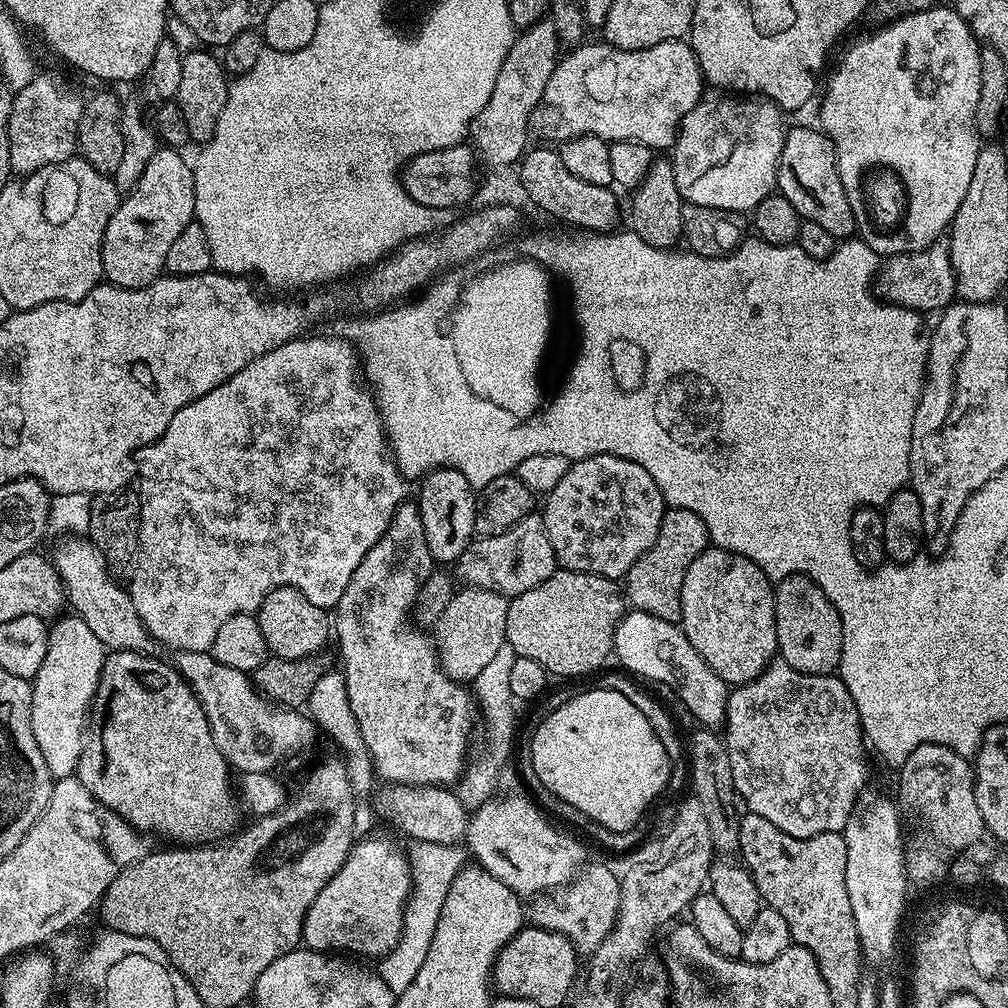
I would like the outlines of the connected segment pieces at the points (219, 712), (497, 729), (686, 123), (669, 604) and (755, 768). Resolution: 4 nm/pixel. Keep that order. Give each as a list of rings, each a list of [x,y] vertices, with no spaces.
[[[182,652],[175,658],[177,659],[174,660],[175,667],[185,682],[196,691],[198,702],[204,708],[218,750],[237,773],[272,772],[287,756],[296,756],[303,748],[311,746],[312,730],[314,731],[312,720],[295,707],[283,707],[267,696],[261,695],[250,679],[249,673],[234,670],[230,666],[222,666],[222,662],[218,662],[206,652]]]
[[[504,643],[494,654],[493,660],[489,661],[482,673],[478,674],[478,678],[472,681],[472,690],[481,704],[486,710],[486,718],[488,720],[488,736],[490,738],[488,750],[488,768],[482,768],[474,778],[475,784],[471,780],[463,777],[458,784],[457,796],[461,804],[469,811],[476,811],[489,800],[493,799],[497,794],[519,795],[524,788],[524,782],[518,774],[516,762],[514,760],[514,744],[516,742],[516,707],[513,698],[513,691],[510,690],[511,667],[514,666],[517,655],[516,651],[508,643]]]
[[[724,98],[696,104],[681,122],[676,142],[670,149],[674,178],[678,182],[680,197],[688,204],[717,208],[723,212],[751,213],[762,198],[777,191],[776,171],[786,135],[782,109],[763,98]]]
[[[668,508],[662,518],[662,526],[658,530],[658,538],[654,546],[630,566],[622,588],[626,600],[635,611],[654,614],[654,618],[662,618],[662,622],[679,625],[682,618],[682,582],[686,578],[686,570],[690,570],[690,562],[698,558],[710,546],[708,527],[690,510]]]
[[[773,659],[767,664],[764,673],[750,682],[733,687],[728,694],[728,719],[726,721],[726,743],[730,754],[730,774],[734,778],[734,788],[737,797],[742,801],[743,807],[749,812],[766,818],[766,822],[774,822],[778,830],[790,834],[794,838],[814,838],[818,834],[827,832],[843,833],[846,822],[850,818],[850,810],[854,810],[854,802],[865,791],[868,780],[868,756],[864,753],[866,741],[864,727],[860,724],[858,706],[854,706],[854,698],[850,696],[850,690],[846,690],[843,680],[839,675],[815,676],[814,674],[802,674],[794,670],[785,660]]]

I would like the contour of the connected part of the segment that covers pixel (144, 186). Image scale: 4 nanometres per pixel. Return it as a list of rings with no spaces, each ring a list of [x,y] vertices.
[[[167,146],[157,147],[154,158],[146,162],[146,170],[142,170],[142,178],[133,186],[131,192],[121,199],[114,210],[110,222],[106,226],[106,234],[102,242],[103,279],[118,288],[144,288],[148,284],[159,280],[165,271],[164,263],[170,245],[186,230],[186,226],[193,223],[194,210],[194,174],[193,165],[180,157],[177,149]]]

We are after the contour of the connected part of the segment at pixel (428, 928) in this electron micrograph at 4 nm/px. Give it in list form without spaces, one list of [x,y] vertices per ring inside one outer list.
[[[419,840],[413,841],[410,846],[408,853],[413,884],[412,895],[404,908],[403,934],[400,935],[399,946],[391,952],[396,956],[396,976],[404,976],[404,980],[408,980],[409,984],[418,974],[419,967],[429,953],[430,942],[433,941],[434,930],[437,929],[438,918],[441,917],[443,903],[449,896],[450,886],[470,858],[467,849],[453,844]]]

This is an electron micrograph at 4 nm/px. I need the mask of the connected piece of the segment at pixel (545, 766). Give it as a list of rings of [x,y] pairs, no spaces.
[[[593,686],[589,692],[577,691],[558,710],[539,721],[536,733],[532,736],[532,769],[531,775],[537,776],[562,802],[578,806],[594,822],[606,826],[614,834],[628,832],[644,816],[644,811],[660,796],[660,791],[670,784],[672,764],[668,759],[658,734],[646,722],[646,714],[618,690]]]

